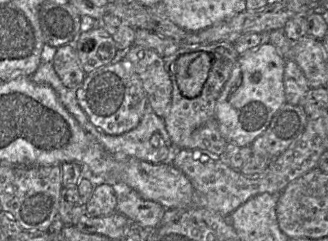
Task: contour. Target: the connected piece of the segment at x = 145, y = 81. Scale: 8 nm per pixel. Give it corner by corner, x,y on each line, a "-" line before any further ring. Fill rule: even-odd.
132,45
120,57
131,64
147,94
147,103
164,118
171,103
172,82
164,67
164,59
156,51

